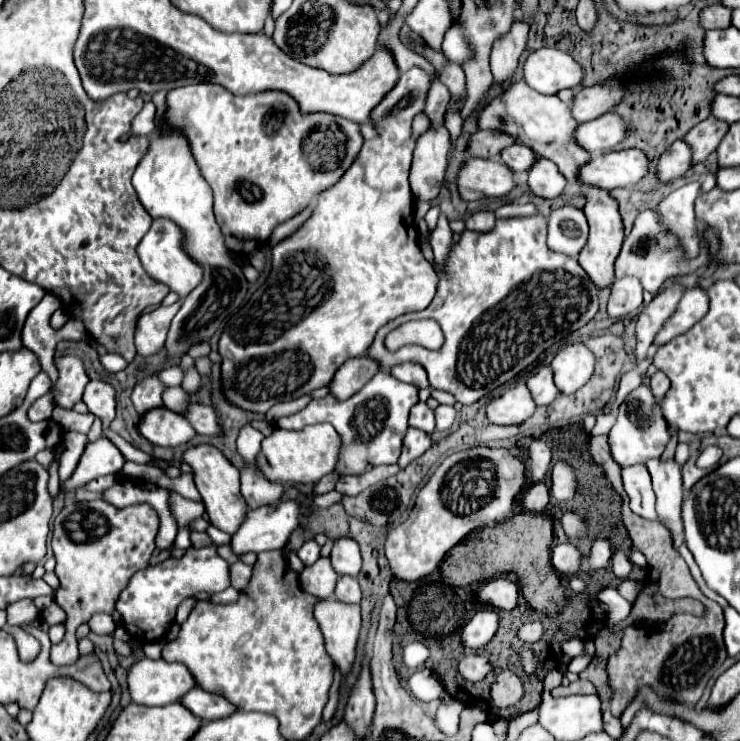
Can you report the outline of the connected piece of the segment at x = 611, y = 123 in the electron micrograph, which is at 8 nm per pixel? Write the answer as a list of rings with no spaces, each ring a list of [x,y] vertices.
[[[601,114],[591,122],[583,122],[575,128],[573,140],[591,156],[615,148],[627,134],[627,124],[615,114]]]

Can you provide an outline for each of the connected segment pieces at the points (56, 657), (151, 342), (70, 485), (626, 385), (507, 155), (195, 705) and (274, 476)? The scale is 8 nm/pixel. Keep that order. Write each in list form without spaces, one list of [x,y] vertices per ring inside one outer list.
[[[91,500],[91,502],[67,502],[65,508],[59,512],[53,524],[53,538],[51,548],[57,560],[55,574],[61,582],[59,590],[55,592],[55,602],[65,610],[65,636],[58,644],[52,645],[50,659],[53,664],[74,664],[79,658],[78,641],[75,630],[79,624],[87,622],[95,612],[113,612],[115,600],[119,598],[121,590],[127,586],[129,578],[137,572],[147,568],[147,562],[155,550],[155,536],[159,530],[157,512],[149,504],[133,504],[127,508],[115,508],[105,500]]]
[[[175,302],[169,308],[159,306],[153,312],[145,312],[139,316],[135,328],[135,348],[139,356],[153,356],[165,346],[169,324],[179,312],[179,308],[181,302]]]
[[[99,438],[95,442],[89,442],[75,472],[65,482],[59,482],[61,492],[77,492],[87,482],[99,476],[117,474],[125,464],[123,454],[117,450],[117,446],[109,438]]]
[[[645,358],[642,361],[637,361],[637,365],[633,370],[627,370],[623,376],[621,376],[621,382],[619,382],[619,388],[617,388],[617,394],[615,394],[615,400],[611,402],[611,410],[615,410],[623,400],[625,396],[635,390],[637,386],[641,386],[641,374],[653,364],[653,358]]]
[[[511,144],[501,152],[501,162],[507,168],[511,168],[513,172],[527,172],[527,166],[531,166],[531,162],[535,162],[535,154],[527,146]]]
[[[193,688],[179,700],[191,714],[201,718],[203,722],[225,718],[227,714],[235,712],[235,706],[231,706],[225,698],[219,698],[217,694]]]
[[[323,422],[323,424],[311,424],[303,430],[285,430],[275,428],[271,436],[263,440],[263,450],[259,454],[259,470],[271,480],[281,482],[319,482],[325,474],[335,470],[337,458],[341,448],[341,436],[337,430]]]

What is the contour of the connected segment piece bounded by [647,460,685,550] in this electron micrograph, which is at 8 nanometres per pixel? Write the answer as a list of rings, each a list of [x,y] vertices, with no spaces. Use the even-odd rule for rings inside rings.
[[[651,460],[647,462],[649,474],[653,478],[653,492],[655,492],[655,510],[659,516],[659,522],[669,528],[673,536],[673,546],[679,550],[683,544],[683,522],[681,522],[681,504],[683,504],[683,482],[681,482],[681,470],[675,460],[661,462]]]

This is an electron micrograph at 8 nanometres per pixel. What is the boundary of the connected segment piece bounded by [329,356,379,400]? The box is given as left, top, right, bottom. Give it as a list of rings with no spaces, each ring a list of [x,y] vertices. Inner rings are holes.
[[[361,356],[361,358],[351,358],[347,360],[333,376],[329,382],[329,394],[333,394],[337,400],[345,400],[351,394],[355,394],[379,368],[371,358]]]

